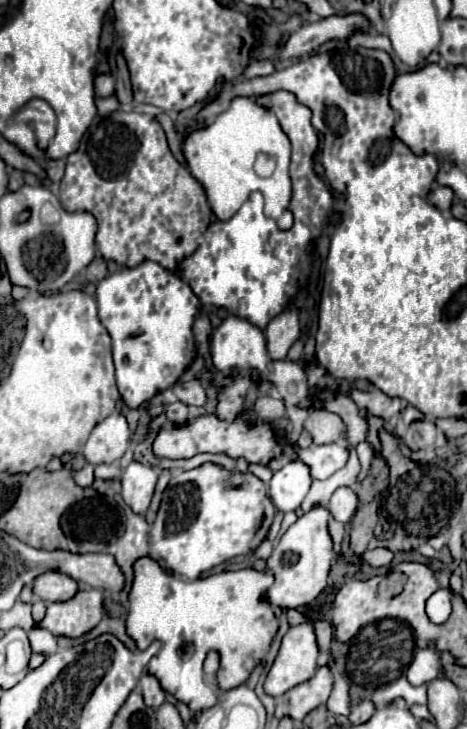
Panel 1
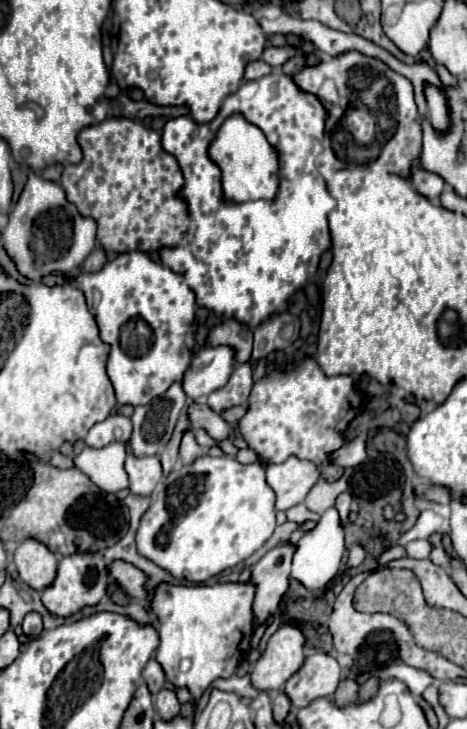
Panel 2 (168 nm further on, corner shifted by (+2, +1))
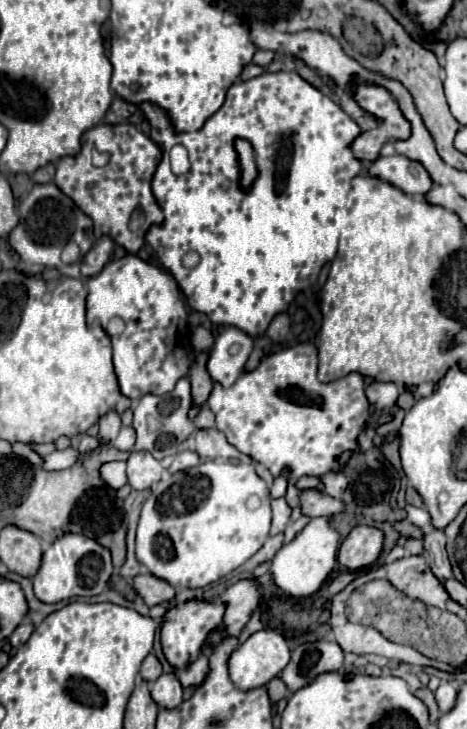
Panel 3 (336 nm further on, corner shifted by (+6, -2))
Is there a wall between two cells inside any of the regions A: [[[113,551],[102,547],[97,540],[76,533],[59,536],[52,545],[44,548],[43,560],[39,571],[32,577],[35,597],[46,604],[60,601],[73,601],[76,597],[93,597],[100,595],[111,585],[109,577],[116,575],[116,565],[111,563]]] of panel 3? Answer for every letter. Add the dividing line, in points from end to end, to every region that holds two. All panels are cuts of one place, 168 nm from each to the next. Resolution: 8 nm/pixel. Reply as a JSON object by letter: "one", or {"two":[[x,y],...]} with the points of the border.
{"A":"one"}

